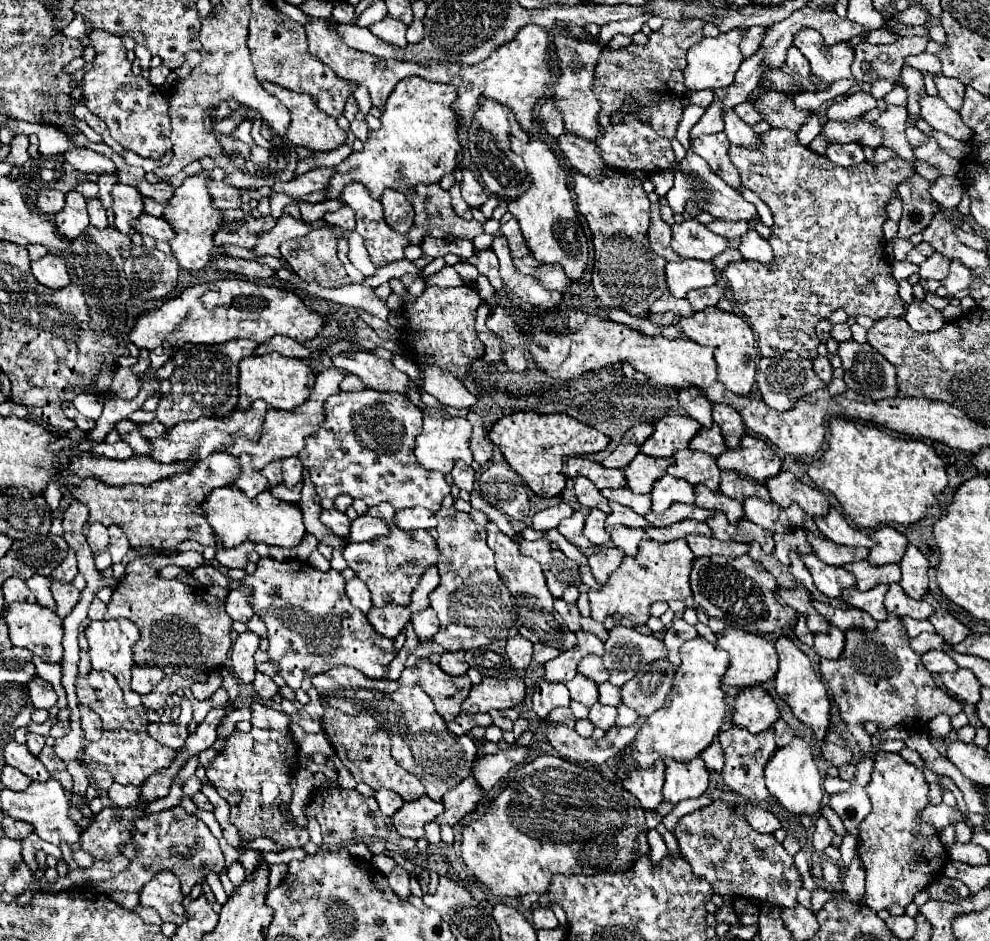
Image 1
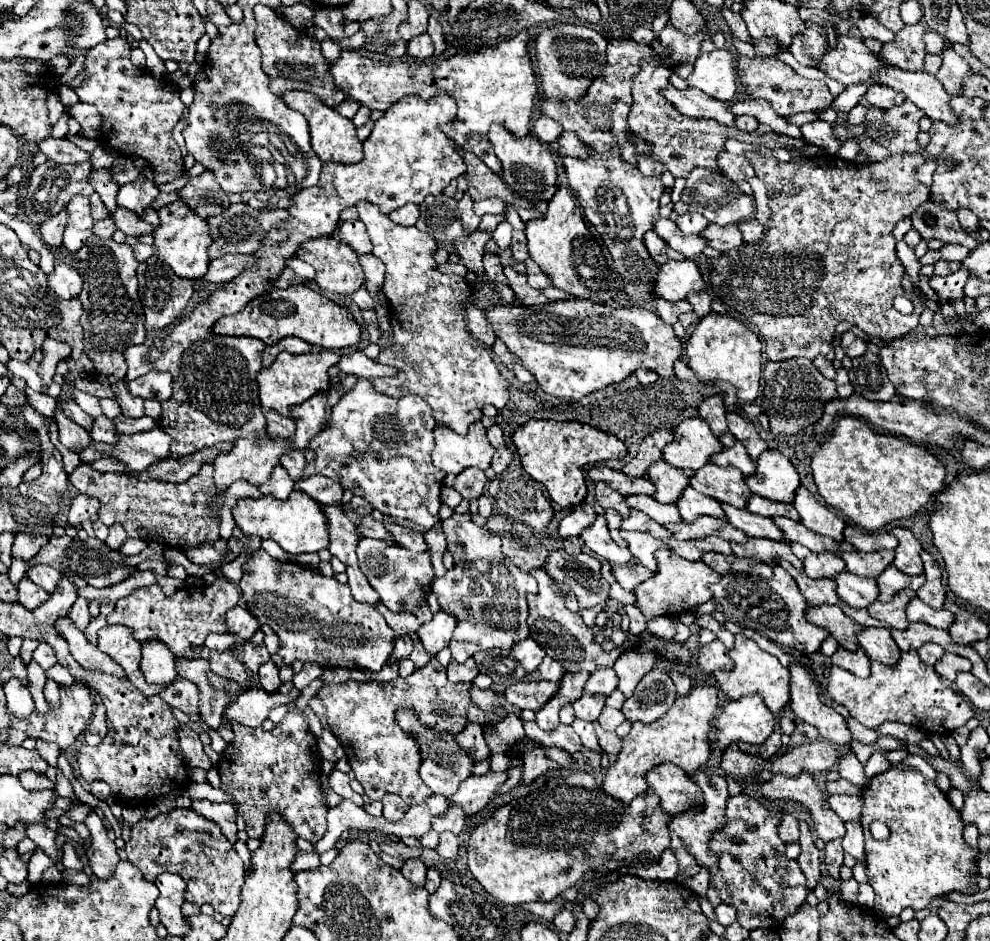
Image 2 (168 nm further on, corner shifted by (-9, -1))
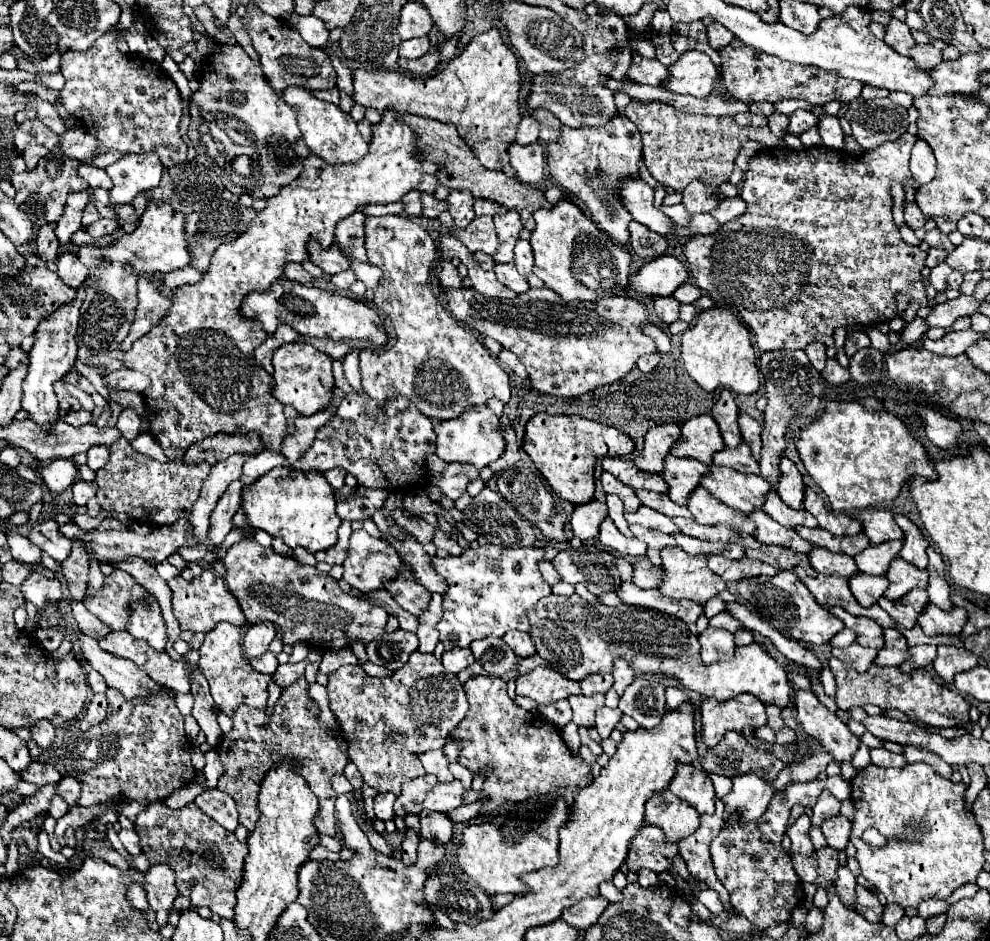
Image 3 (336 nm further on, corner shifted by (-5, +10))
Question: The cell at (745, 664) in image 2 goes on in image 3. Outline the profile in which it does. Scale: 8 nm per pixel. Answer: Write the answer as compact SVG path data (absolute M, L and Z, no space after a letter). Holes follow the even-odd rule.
M550 594L528 610L530 636L536 644L538 654L548 660L548 664L570 680L582 680L594 672L610 672L614 658L628 658L636 674L668 674L706 698L728 700L738 694L752 694L764 704L776 704L786 708L790 702L790 684L786 672L764 652L756 642L748 646L738 646L734 658L728 662L718 662L706 666L700 660L700 644L688 626L668 614L658 610L620 604L608 608L604 604L588 604L584 600L570 600L568 596Z

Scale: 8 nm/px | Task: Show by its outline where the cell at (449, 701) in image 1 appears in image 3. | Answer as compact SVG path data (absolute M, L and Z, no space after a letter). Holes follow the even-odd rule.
M418 650L410 654L406 666L388 678L372 678L358 664L340 666L336 672L328 674L326 688L330 694L330 710L334 712L342 736L348 744L348 756L358 766L362 780L378 792L400 794L404 782L424 776L426 772L422 764L418 764L418 756L426 750L442 748L448 742L450 732L468 712L466 694L460 680L454 674L444 672L442 662L434 658L434 654L422 654Z

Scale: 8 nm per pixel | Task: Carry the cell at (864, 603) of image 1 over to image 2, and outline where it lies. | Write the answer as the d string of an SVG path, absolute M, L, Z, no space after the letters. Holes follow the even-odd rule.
M902 589L902 591L894 597L894 601L890 601L890 603L880 603L880 601L872 603L872 605L868 607L868 613L870 613L874 619L884 621L888 627L906 629L910 623L908 623L908 619L906 619L904 609L906 609L908 601L912 601L912 597L916 597L916 591L914 591L914 589Z

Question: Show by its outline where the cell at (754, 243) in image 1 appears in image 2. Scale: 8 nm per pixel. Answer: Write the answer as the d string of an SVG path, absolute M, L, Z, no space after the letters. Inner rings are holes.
M750 219L750 221L742 221L738 225L742 237L744 237L744 243L758 243L764 239L764 233L766 229L756 221L756 219Z

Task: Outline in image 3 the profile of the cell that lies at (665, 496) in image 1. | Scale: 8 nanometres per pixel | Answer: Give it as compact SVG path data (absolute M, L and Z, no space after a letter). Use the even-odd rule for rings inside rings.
M696 486L696 490L690 492L688 496L688 510L692 512L694 520L698 524L726 524L736 532L746 532L754 534L756 526L750 522L740 510L732 510L730 506L724 506L718 498L708 494L702 486Z

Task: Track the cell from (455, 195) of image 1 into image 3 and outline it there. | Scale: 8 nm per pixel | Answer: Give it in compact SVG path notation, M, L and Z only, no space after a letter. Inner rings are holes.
M452 190L446 202L448 202L448 212L452 214L458 228L466 228L470 220L476 216L472 208L474 196L468 194L468 190Z

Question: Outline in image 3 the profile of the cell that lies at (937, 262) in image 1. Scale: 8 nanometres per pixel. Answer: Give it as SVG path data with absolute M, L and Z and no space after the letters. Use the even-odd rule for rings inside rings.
M934 228L934 230L930 230L928 234L926 234L926 238L924 238L932 248L942 248L942 250L946 250L948 254L954 250L954 246L952 246L952 242L948 240L948 236L946 234L942 234L938 228Z

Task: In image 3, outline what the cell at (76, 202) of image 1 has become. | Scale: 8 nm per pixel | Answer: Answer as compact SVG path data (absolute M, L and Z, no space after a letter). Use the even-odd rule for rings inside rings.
M74 192L68 196L64 214L56 226L56 236L60 244L68 244L72 240L72 234L82 230L82 212L86 204L88 204L88 192Z

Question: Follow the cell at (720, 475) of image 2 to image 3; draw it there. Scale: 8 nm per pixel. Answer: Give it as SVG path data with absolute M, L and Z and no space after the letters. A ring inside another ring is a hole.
M712 464L710 470L700 478L700 486L740 512L758 510L764 494L770 490L770 484L762 476L742 474L716 464Z

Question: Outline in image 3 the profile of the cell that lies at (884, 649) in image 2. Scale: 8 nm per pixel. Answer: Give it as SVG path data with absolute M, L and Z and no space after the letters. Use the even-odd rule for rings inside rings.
M884 628L884 646L878 648L878 656L874 664L900 666L908 658L910 654L908 654L908 644L904 642L904 636L896 628Z

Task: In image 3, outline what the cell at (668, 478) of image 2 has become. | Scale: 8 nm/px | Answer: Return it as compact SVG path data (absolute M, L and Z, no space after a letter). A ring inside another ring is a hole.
M668 454L664 458L664 470L662 478L668 484L668 498L676 504L686 504L688 494L698 486L700 474L704 474L706 466L702 462L696 462L694 458L676 458Z

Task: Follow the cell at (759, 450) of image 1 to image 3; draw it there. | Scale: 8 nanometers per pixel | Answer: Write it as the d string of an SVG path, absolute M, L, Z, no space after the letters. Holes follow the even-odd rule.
M786 456L780 458L780 476L778 476L778 484L774 486L774 492L784 500L784 504L788 504L790 508L802 510L802 498L804 498L804 482L802 476L798 472L798 468L794 466L792 460L788 460Z

